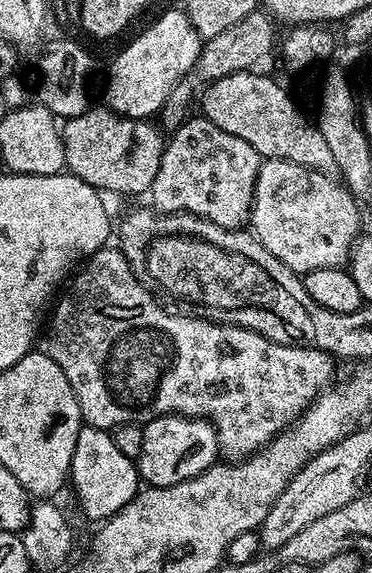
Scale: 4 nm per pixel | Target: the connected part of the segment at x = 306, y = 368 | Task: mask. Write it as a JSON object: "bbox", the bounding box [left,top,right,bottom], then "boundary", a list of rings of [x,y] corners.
{"bbox":[43,246,334,462],"boundary":[[[106,246],[101,248],[95,255],[89,257],[80,265],[79,271],[72,277],[73,285],[64,289],[65,297],[56,301],[57,309],[53,312],[53,321],[48,321],[49,337],[43,340],[43,350],[55,362],[59,362],[59,370],[67,374],[67,382],[71,382],[71,390],[75,390],[75,398],[79,402],[82,421],[91,428],[103,428],[112,430],[118,424],[146,425],[155,416],[196,416],[209,421],[217,432],[217,446],[220,455],[226,461],[236,462],[243,460],[253,453],[261,451],[266,444],[272,442],[279,432],[282,432],[289,424],[292,424],[307,405],[316,400],[326,388],[334,383],[333,364],[334,357],[327,355],[323,350],[314,348],[299,348],[296,344],[280,344],[263,338],[258,332],[251,332],[246,328],[240,328],[234,324],[222,324],[212,319],[196,320],[193,316],[176,316],[165,308],[160,308],[153,301],[153,296],[137,281],[133,268],[129,265],[130,257],[120,247]]]}

